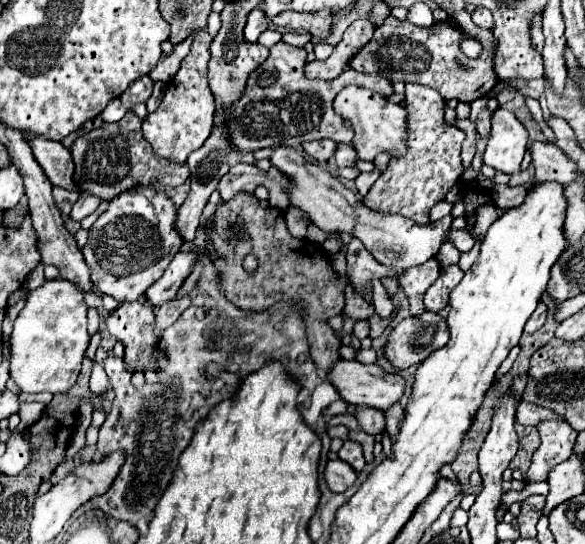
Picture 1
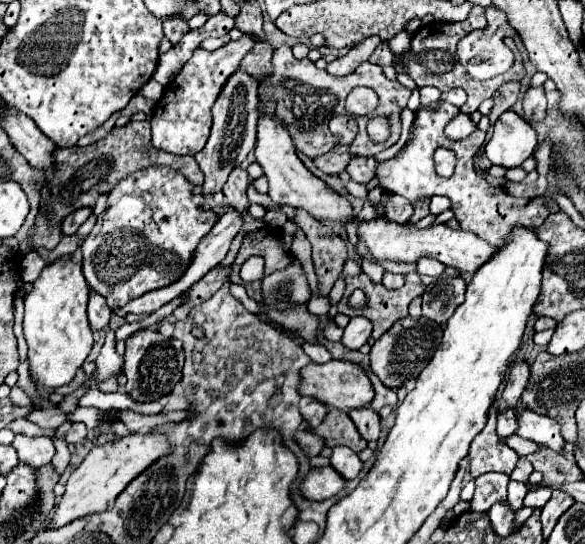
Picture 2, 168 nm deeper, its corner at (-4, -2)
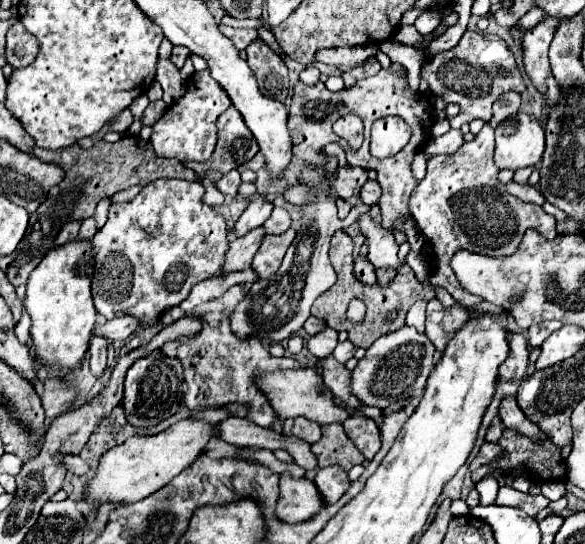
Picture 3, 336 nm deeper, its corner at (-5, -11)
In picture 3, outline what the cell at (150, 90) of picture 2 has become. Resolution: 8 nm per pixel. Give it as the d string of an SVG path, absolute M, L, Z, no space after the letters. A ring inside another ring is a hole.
M154 100L154 102L148 104L142 122L144 122L146 126L152 126L164 112L166 112L166 102L164 102L164 100Z

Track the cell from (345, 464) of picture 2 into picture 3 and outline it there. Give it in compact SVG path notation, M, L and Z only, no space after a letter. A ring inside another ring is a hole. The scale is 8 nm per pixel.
M338 466L322 468L322 470L316 474L314 482L316 482L316 486L320 488L322 496L326 498L326 500L324 500L326 504L336 502L336 500L350 488L348 472L346 472L344 468L338 468Z

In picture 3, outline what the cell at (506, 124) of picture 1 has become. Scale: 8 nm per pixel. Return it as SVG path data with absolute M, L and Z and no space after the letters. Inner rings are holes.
M516 114L498 124L495 129L494 162L500 170L520 170L534 166L542 160L544 152L544 128L528 116Z

